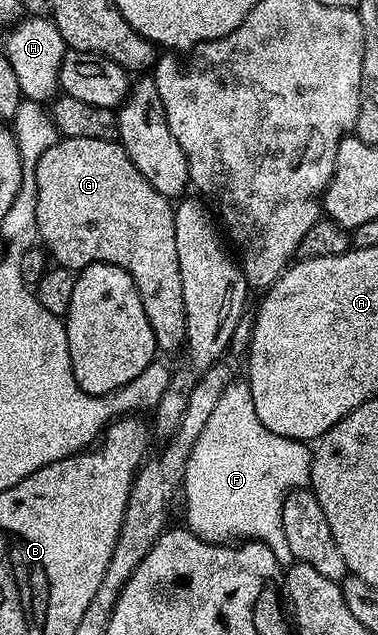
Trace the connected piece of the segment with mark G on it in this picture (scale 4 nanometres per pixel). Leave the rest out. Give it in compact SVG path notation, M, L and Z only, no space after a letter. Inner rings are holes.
M66 138L58 140L54 146L47 148L47 152L43 152L43 156L39 156L39 164L35 168L35 188L39 192L39 200L35 200L37 237L50 259L58 267L74 272L80 272L86 266L96 262L106 262L107 264L115 264L119 268L123 268L123 272L127 272L127 276L131 276L131 280L139 292L139 300L143 300L143 312L147 312L147 324L151 324L151 332L155 332L158 351L180 351L185 345L185 314L183 276L179 276L179 251L175 248L175 216L173 215L175 206L170 199L165 198L159 192L155 192L155 188L151 188L151 184L147 184L147 180L143 180L139 168L135 168L135 164L131 164L131 160L127 156L125 149L121 147L120 141L108 142L107 140L95 140L94 138Z

